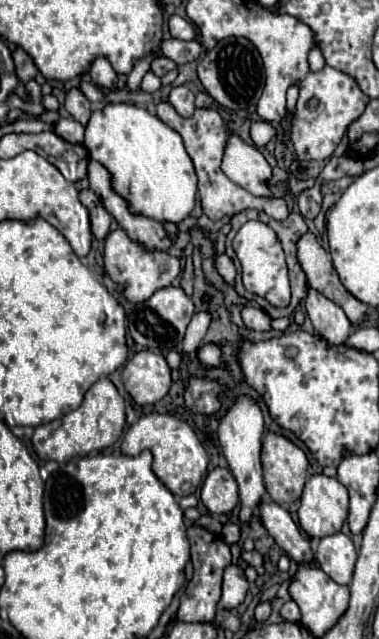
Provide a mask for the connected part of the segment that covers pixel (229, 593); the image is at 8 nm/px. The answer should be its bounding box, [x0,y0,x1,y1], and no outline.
[220,565,248,609]

